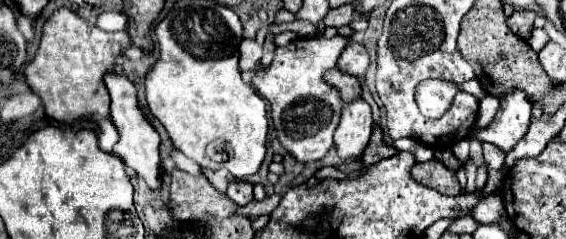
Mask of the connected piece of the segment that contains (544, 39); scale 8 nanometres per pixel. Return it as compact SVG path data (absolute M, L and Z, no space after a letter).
M532 29L532 35L528 39L528 45L534 49L534 51L540 51L546 43L548 43L548 33L544 29Z

